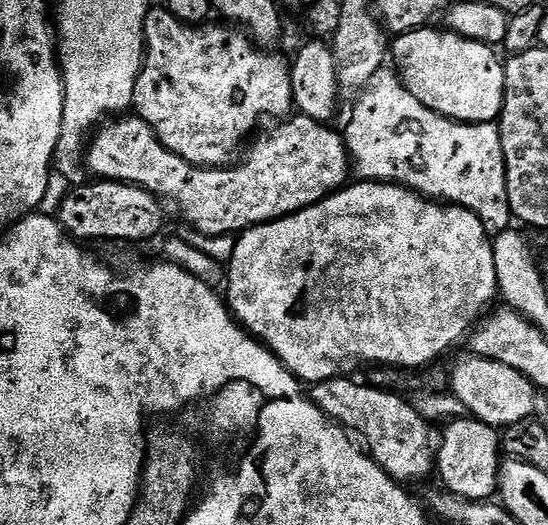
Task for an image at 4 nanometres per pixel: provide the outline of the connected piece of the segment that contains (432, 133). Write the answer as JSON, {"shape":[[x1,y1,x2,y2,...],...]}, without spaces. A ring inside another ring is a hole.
{"shape":[[385,66,370,78,368,84,361,94,348,122,348,127,343,127,344,142,348,146,348,157,351,165,360,173,359,177,364,180,373,182,395,182,397,186,407,186,409,190,415,190,416,193,424,195,425,198,439,200,444,204,461,206,470,212,474,212,474,216,478,216,478,220,482,220,482,224,486,228,489,236,495,236,509,229,513,225,514,219,512,209,510,208,510,200,506,192,506,164,502,156,502,140,500,139,500,128,496,122,455,122,453,118,442,117,441,114,434,113,426,108,420,100,415,99,409,90,400,81,399,75,395,69]]}

